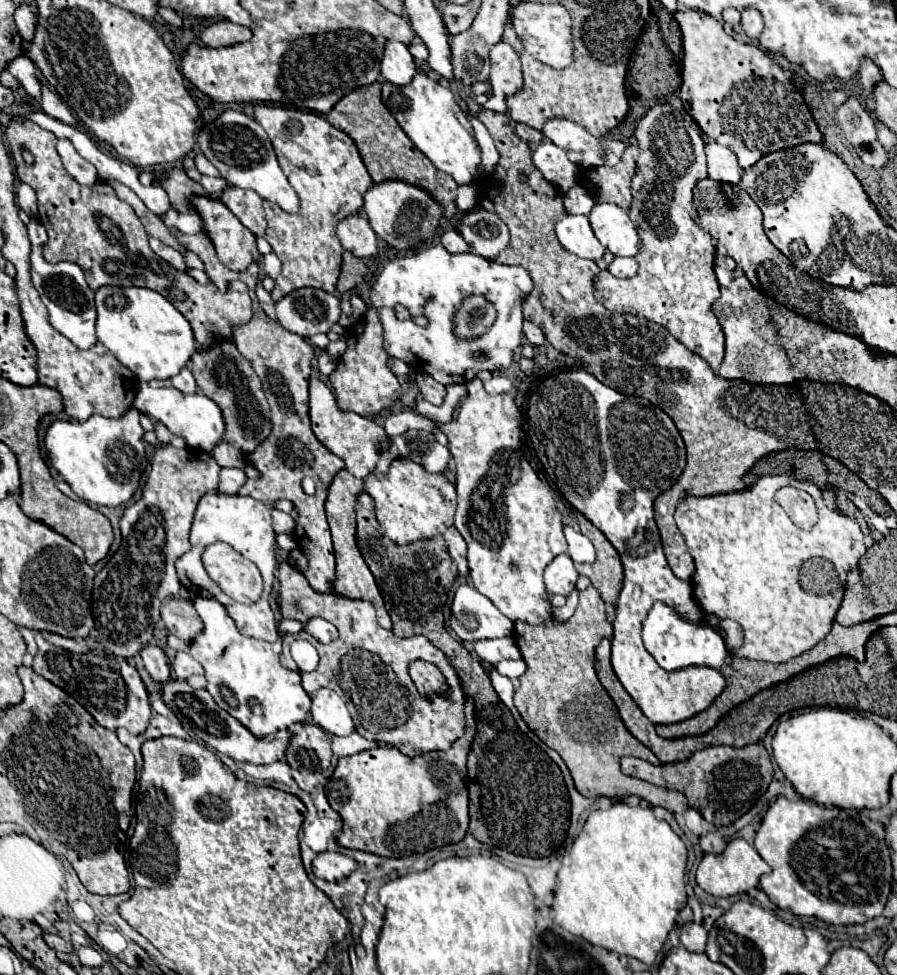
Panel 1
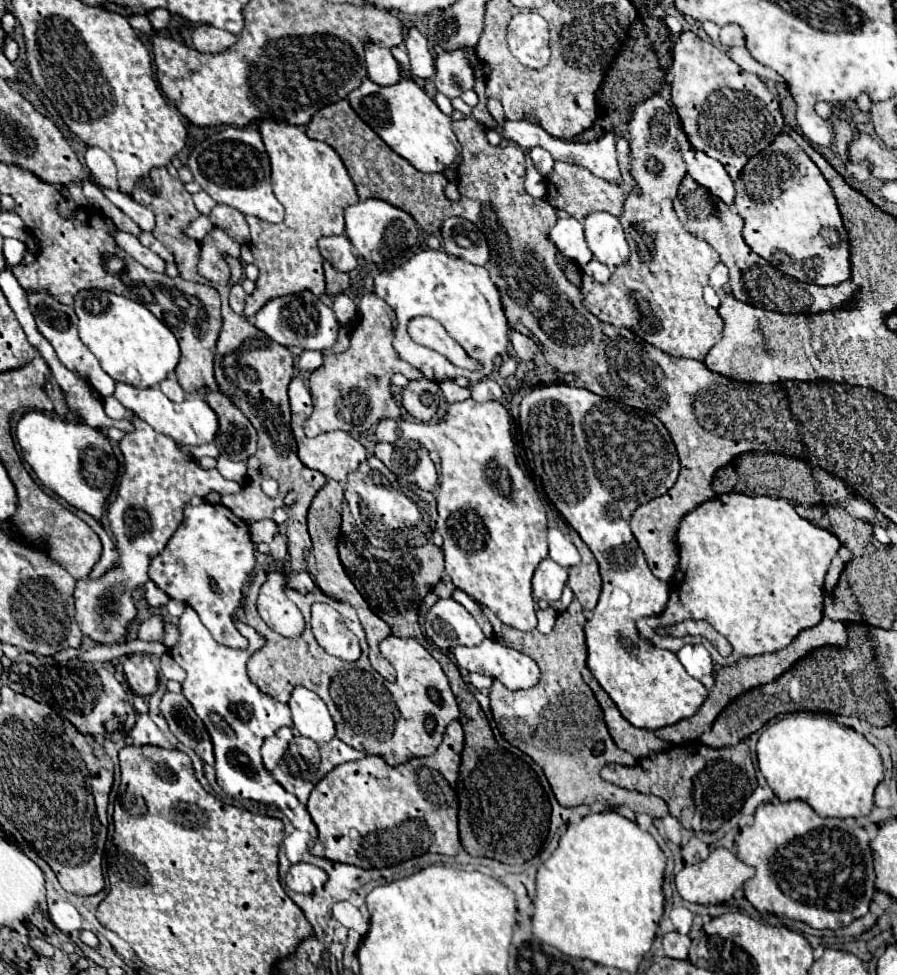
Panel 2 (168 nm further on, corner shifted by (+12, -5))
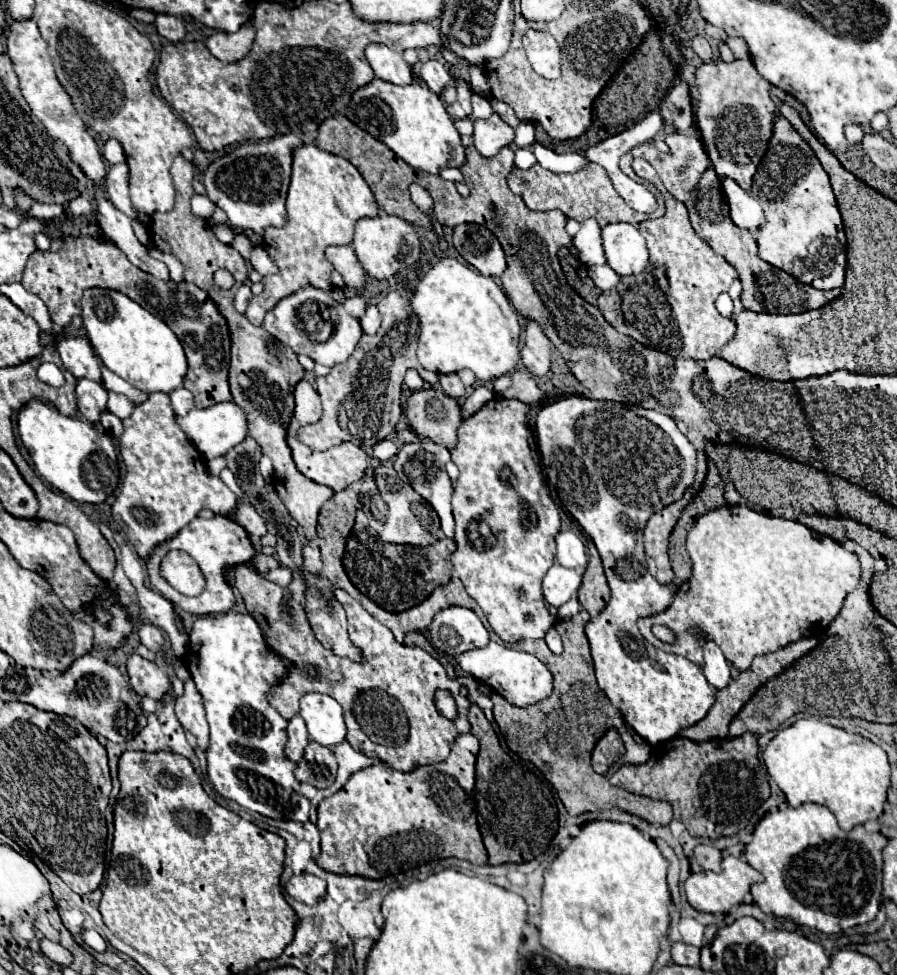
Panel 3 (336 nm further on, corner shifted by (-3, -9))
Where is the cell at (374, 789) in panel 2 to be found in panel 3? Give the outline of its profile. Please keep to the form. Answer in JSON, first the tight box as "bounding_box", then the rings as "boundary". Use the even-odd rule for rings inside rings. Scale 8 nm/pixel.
{"bounding_box":[316,762,486,878],"boundary":[[[376,762],[350,776],[350,780],[318,806],[318,830],[322,834],[322,852],[316,864],[334,874],[358,874],[364,878],[394,876],[438,858],[462,858],[472,864],[486,864],[486,848],[482,844],[474,800],[462,790],[456,778],[438,772],[434,766],[418,766],[412,772],[394,770],[386,762]]]}

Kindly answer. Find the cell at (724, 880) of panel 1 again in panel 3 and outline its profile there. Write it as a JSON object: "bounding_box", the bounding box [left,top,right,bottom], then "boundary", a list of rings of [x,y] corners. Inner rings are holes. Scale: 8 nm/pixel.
{"bounding_box":[684,856,764,914],"boundary":[[[726,856],[722,860],[722,870],[720,872],[700,872],[700,874],[690,874],[688,880],[684,882],[684,892],[686,892],[686,898],[690,902],[692,908],[700,910],[700,912],[722,912],[726,914],[732,906],[738,906],[742,904],[744,896],[750,892],[750,886],[754,882],[764,882],[764,876],[754,870],[748,862],[736,858],[736,856]]]}

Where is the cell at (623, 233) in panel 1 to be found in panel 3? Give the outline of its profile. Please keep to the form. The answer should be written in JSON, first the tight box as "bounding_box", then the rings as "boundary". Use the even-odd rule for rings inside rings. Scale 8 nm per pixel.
{"bounding_box":[602,224,648,276],"boundary":[[[608,224],[602,228],[604,252],[608,266],[618,276],[640,274],[648,264],[648,250],[644,236],[634,224]]]}

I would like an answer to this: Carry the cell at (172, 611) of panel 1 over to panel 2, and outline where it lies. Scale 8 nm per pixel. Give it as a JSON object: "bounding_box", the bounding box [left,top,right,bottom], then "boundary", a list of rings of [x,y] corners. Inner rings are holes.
{"bounding_box":[137,616,163,642],"boundary":[[[153,616],[153,618],[145,620],[145,622],[141,622],[139,630],[137,630],[137,638],[145,640],[145,642],[161,640],[163,638],[163,618],[161,616]]]}

